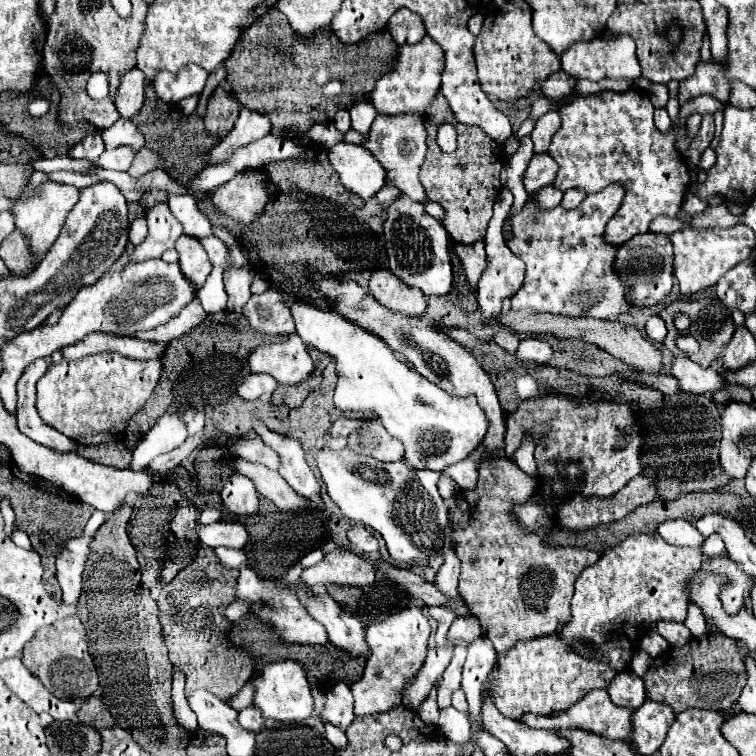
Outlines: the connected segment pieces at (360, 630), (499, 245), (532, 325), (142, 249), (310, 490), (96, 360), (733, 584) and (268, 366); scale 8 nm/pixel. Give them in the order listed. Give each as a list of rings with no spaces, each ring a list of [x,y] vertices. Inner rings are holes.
[[[294,581],[288,589],[300,599],[300,603],[308,609],[308,613],[326,627],[330,643],[348,651],[354,657],[368,657],[366,645],[366,629],[362,623],[340,609],[340,605],[326,593],[316,593],[304,581]]]
[[[502,189],[502,193],[498,195],[498,201],[494,203],[494,215],[490,219],[490,225],[488,225],[488,233],[486,233],[486,259],[488,259],[488,267],[486,271],[482,273],[478,285],[476,285],[476,293],[478,293],[478,305],[482,309],[482,315],[488,319],[492,315],[498,315],[500,309],[502,309],[502,301],[504,299],[510,299],[516,295],[516,291],[522,287],[524,283],[524,265],[518,257],[514,257],[514,253],[510,253],[510,249],[506,247],[504,243],[504,237],[502,237],[502,223],[512,207],[512,193],[508,189]]]
[[[508,311],[500,313],[498,323],[508,327],[514,333],[528,333],[528,335],[554,335],[558,339],[578,339],[584,343],[594,343],[596,347],[608,351],[610,355],[618,357],[620,361],[632,365],[638,371],[658,373],[662,367],[662,353],[656,349],[654,343],[650,343],[636,327],[618,323],[618,321],[604,321],[604,319],[590,319],[590,317],[562,317],[552,313],[534,313],[534,311]]]
[[[158,201],[154,207],[148,209],[146,219],[148,219],[148,237],[142,245],[138,245],[132,251],[130,255],[132,263],[160,257],[164,251],[172,249],[176,239],[184,233],[180,221],[172,215],[168,203]]]
[[[266,431],[259,433],[264,443],[270,445],[280,455],[280,469],[278,473],[286,479],[286,483],[302,497],[312,497],[320,493],[320,483],[312,471],[312,467],[306,463],[306,453],[302,445],[296,439],[282,437],[278,433]]]
[[[98,353],[82,359],[52,363],[38,379],[36,409],[42,421],[80,445],[118,441],[112,427],[126,429],[134,413],[148,401],[160,381],[164,363],[160,359],[138,361],[120,353]]]
[[[728,557],[706,559],[702,565],[702,571],[720,573],[726,577],[724,591],[720,593],[720,601],[722,601],[726,613],[736,613],[742,607],[742,603],[746,603],[746,597],[754,583],[750,577],[746,577],[746,573],[742,573],[738,563],[734,563]]]
[[[298,335],[256,347],[248,357],[248,365],[252,373],[268,373],[282,385],[298,385],[314,369],[306,345]]]

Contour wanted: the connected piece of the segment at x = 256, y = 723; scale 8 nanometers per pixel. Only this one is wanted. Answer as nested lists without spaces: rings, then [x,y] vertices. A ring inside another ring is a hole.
[[[254,707],[238,711],[238,721],[248,731],[260,731],[262,725],[264,725],[264,719],[258,717],[258,709],[254,709]]]

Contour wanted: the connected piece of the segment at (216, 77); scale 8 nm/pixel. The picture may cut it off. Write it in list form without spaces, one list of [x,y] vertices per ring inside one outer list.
[[[220,65],[220,67],[208,77],[208,83],[206,83],[206,87],[204,87],[202,95],[200,95],[200,103],[198,103],[198,109],[196,109],[200,115],[204,113],[204,107],[206,107],[206,101],[208,101],[208,97],[210,97],[210,93],[212,93],[224,79],[226,79],[226,69],[224,69],[224,65]]]

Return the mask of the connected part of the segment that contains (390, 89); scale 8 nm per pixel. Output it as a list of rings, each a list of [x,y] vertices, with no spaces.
[[[428,35],[416,45],[402,45],[398,47],[392,71],[388,71],[376,81],[376,87],[370,93],[372,105],[378,109],[378,113],[410,113],[410,111],[424,113],[426,105],[430,105],[430,101],[434,101],[434,95],[438,93],[442,71],[444,71],[442,47]]]

